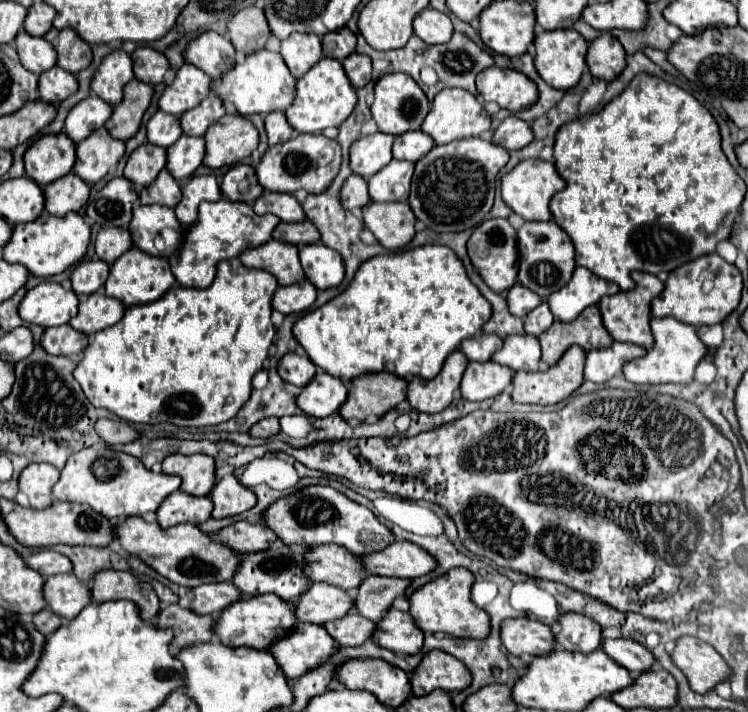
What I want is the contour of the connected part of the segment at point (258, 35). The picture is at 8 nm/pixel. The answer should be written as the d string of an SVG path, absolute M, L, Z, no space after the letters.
M249 6L239 10L229 22L229 40L237 52L253 54L265 48L267 40L273 36L267 16L261 8Z

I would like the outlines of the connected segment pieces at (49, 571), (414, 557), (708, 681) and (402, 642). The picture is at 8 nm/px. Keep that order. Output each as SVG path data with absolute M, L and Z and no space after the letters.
M35 550L33 554L29 554L27 558L23 558L23 562L27 566L31 566L33 570L37 570L43 578L53 576L53 574L65 574L71 572L71 562L69 558L65 558L59 552L53 550Z
M391 542L385 550L359 556L367 574L415 578L435 568L433 558L413 542Z
M683 636L675 642L671 660L685 674L693 692L709 692L729 676L729 666L717 650L693 636Z
M389 608L385 616L375 626L371 638L397 654L417 654L423 646L423 632L411 622L411 616L407 612Z

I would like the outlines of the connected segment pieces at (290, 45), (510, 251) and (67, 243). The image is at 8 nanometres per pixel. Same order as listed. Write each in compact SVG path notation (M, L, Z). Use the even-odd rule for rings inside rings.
M291 34L281 42L281 56L293 78L301 78L321 60L321 38L315 34Z
M491 218L479 224L469 242L467 242L467 252L473 262L473 266L479 268L481 278L485 284L497 292L503 294L507 292L515 282L517 282L517 272L519 272L519 256L517 256L517 230L509 224L505 218Z
M71 212L63 218L53 214L41 214L35 222L25 222L15 226L13 238L3 250L3 258L7 262L17 262L27 266L33 276L55 276L65 272L69 266L81 262L91 244L91 226L83 220L83 216Z

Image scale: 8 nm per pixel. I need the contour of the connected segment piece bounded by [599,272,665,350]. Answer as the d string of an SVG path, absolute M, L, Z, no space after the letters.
M635 272L633 278L637 282L635 290L619 292L615 296L603 298L599 302L599 310L601 310L601 316L603 316L603 324L609 330L609 334L613 336L613 340L639 344L639 346L649 350L649 346L653 344L653 334L651 334L651 302L653 302L653 298L657 298L663 292L665 284L655 274L647 274L647 272Z

